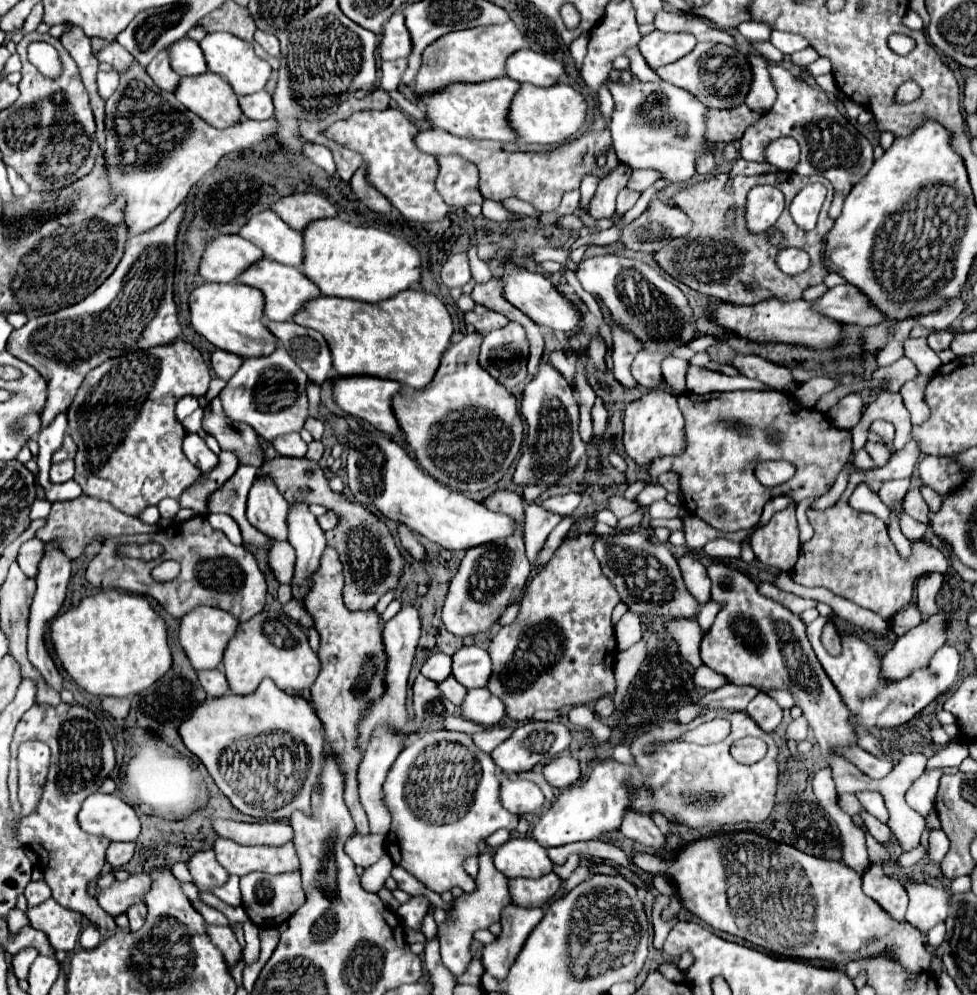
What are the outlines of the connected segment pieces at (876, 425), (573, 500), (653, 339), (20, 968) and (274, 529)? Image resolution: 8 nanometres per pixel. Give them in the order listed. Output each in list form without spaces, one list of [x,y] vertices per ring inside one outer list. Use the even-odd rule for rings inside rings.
[[[876,420],[871,424],[870,430],[880,435],[885,445],[891,445],[891,443],[893,443],[895,427],[893,427],[889,421]]]
[[[567,493],[567,495],[549,497],[549,499],[545,499],[541,505],[543,505],[545,509],[549,509],[549,511],[553,511],[553,513],[559,513],[561,517],[565,517],[565,515],[573,513],[573,511],[579,507],[581,497],[583,497],[581,493]]]
[[[617,255],[591,257],[591,259],[583,259],[575,273],[583,289],[593,297],[597,297],[607,307],[615,327],[631,333],[643,343],[641,351],[635,355],[631,363],[633,377],[645,389],[653,391],[663,387],[665,379],[661,373],[661,361],[671,357],[675,349],[687,345],[697,325],[697,315],[693,313],[685,295],[675,285],[669,285],[669,281],[663,279],[663,275],[657,269],[637,259],[627,259]]]
[[[23,949],[19,955],[13,955],[13,957],[11,957],[11,965],[15,967],[17,979],[27,979],[29,967],[31,967],[31,963],[35,961],[37,955],[39,955],[39,953],[37,953],[35,949]]]
[[[257,475],[247,499],[247,519],[251,525],[265,533],[271,541],[289,541],[287,515],[289,503],[277,491],[271,477]]]

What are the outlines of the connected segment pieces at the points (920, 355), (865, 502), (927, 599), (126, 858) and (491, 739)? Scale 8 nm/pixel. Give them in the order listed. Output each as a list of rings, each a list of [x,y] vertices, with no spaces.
[[[907,339],[905,341],[905,355],[913,359],[913,363],[919,369],[919,373],[923,373],[923,375],[935,373],[935,369],[941,365],[941,359],[927,345],[925,339]]]
[[[859,483],[855,487],[853,495],[849,497],[849,503],[857,511],[869,511],[869,513],[881,517],[885,523],[889,521],[889,507],[883,505],[883,501],[879,499],[879,495],[873,493],[865,483]]]
[[[935,573],[935,575],[923,575],[917,581],[917,609],[921,613],[921,619],[927,621],[929,615],[935,615],[935,611],[939,611],[939,607],[935,605],[935,595],[943,585],[943,575]]]
[[[111,843],[107,849],[107,863],[111,867],[123,867],[131,861],[135,851],[135,843]]]
[[[495,725],[493,729],[487,729],[483,733],[475,733],[471,739],[473,743],[483,751],[483,753],[491,753],[499,743],[505,741],[505,737],[511,735],[511,729],[509,727],[499,727]]]

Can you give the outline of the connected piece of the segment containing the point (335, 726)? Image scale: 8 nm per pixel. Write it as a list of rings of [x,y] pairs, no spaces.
[[[325,549],[323,561],[319,565],[319,573],[315,573],[313,591],[305,597],[305,607],[315,619],[315,629],[321,635],[319,659],[321,659],[321,673],[317,681],[311,685],[313,697],[311,701],[317,707],[317,715],[323,723],[325,737],[335,751],[335,755],[343,761],[343,771],[347,777],[345,785],[345,803],[351,811],[355,827],[359,835],[369,835],[369,825],[363,807],[359,805],[357,795],[357,767],[361,761],[361,753],[355,749],[357,737],[357,723],[363,715],[367,701],[379,697],[383,693],[383,671],[385,671],[385,653],[381,647],[381,625],[375,611],[351,613],[345,609],[341,599],[343,589],[343,565],[333,549]]]

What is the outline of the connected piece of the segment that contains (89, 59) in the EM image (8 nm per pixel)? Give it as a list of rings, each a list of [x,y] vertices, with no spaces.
[[[73,25],[71,29],[67,29],[61,39],[63,47],[69,51],[69,55],[75,59],[79,71],[81,71],[81,77],[83,77],[83,83],[85,83],[85,89],[89,91],[89,97],[91,97],[91,107],[93,107],[93,113],[95,113],[95,121],[97,121],[97,129],[99,133],[103,131],[103,105],[105,101],[97,95],[97,85],[95,85],[95,75],[99,71],[99,61],[93,57],[91,53],[91,43],[89,43],[89,37],[83,33],[83,29],[79,29],[77,25]]]

